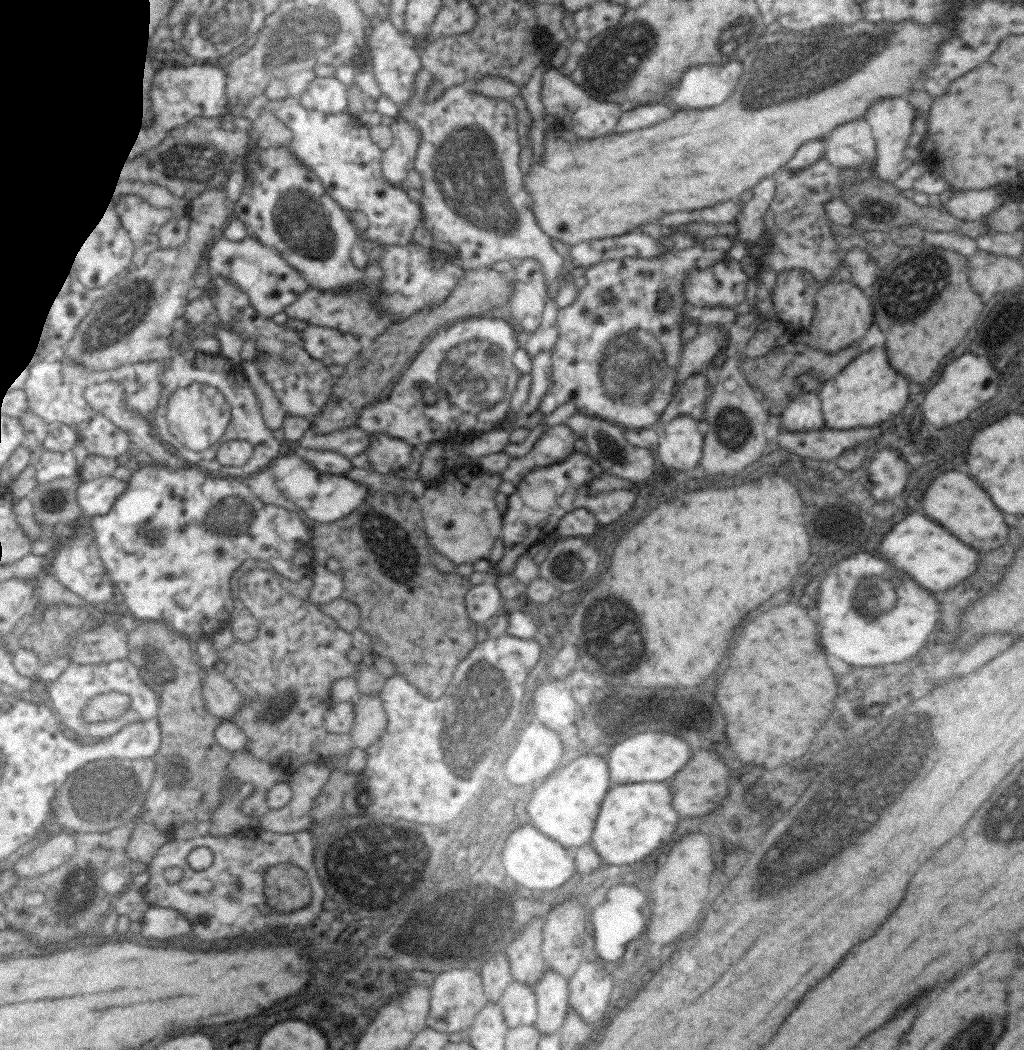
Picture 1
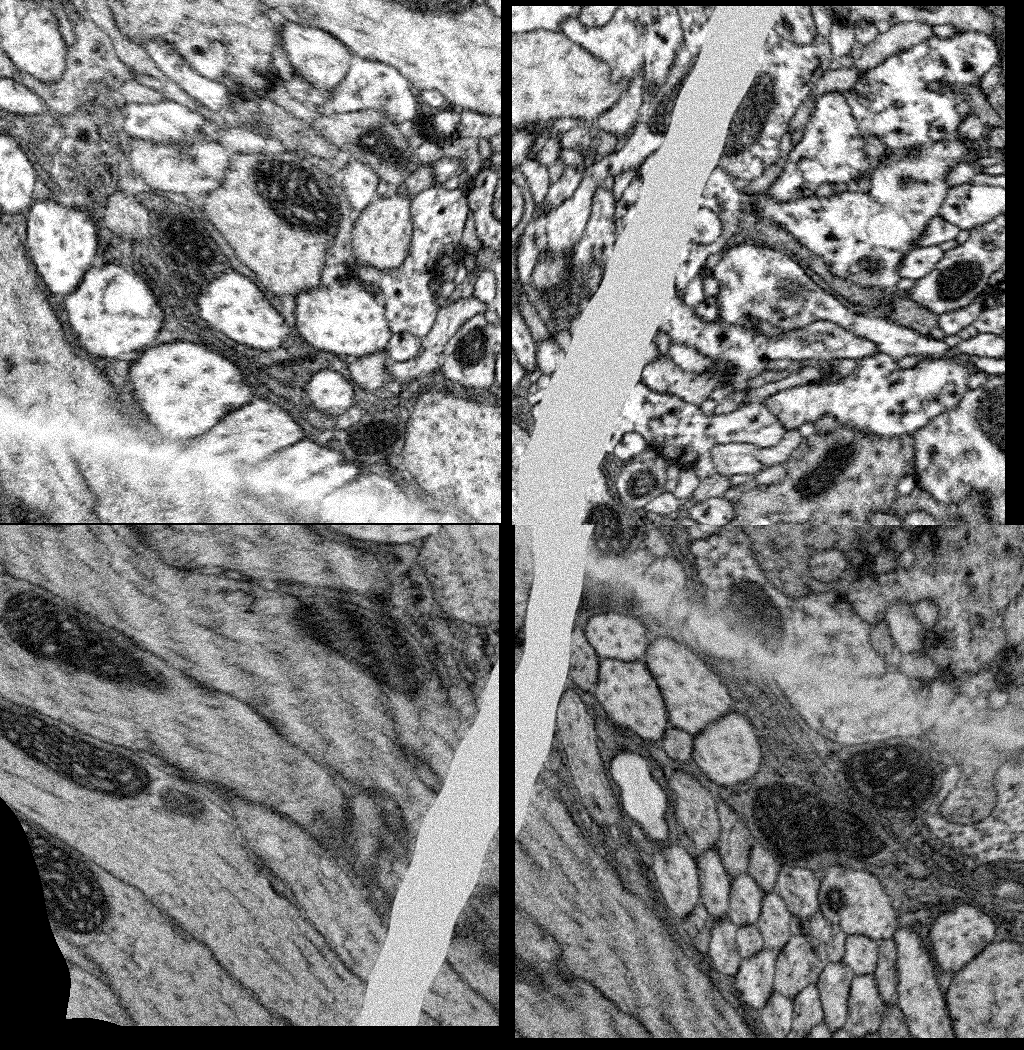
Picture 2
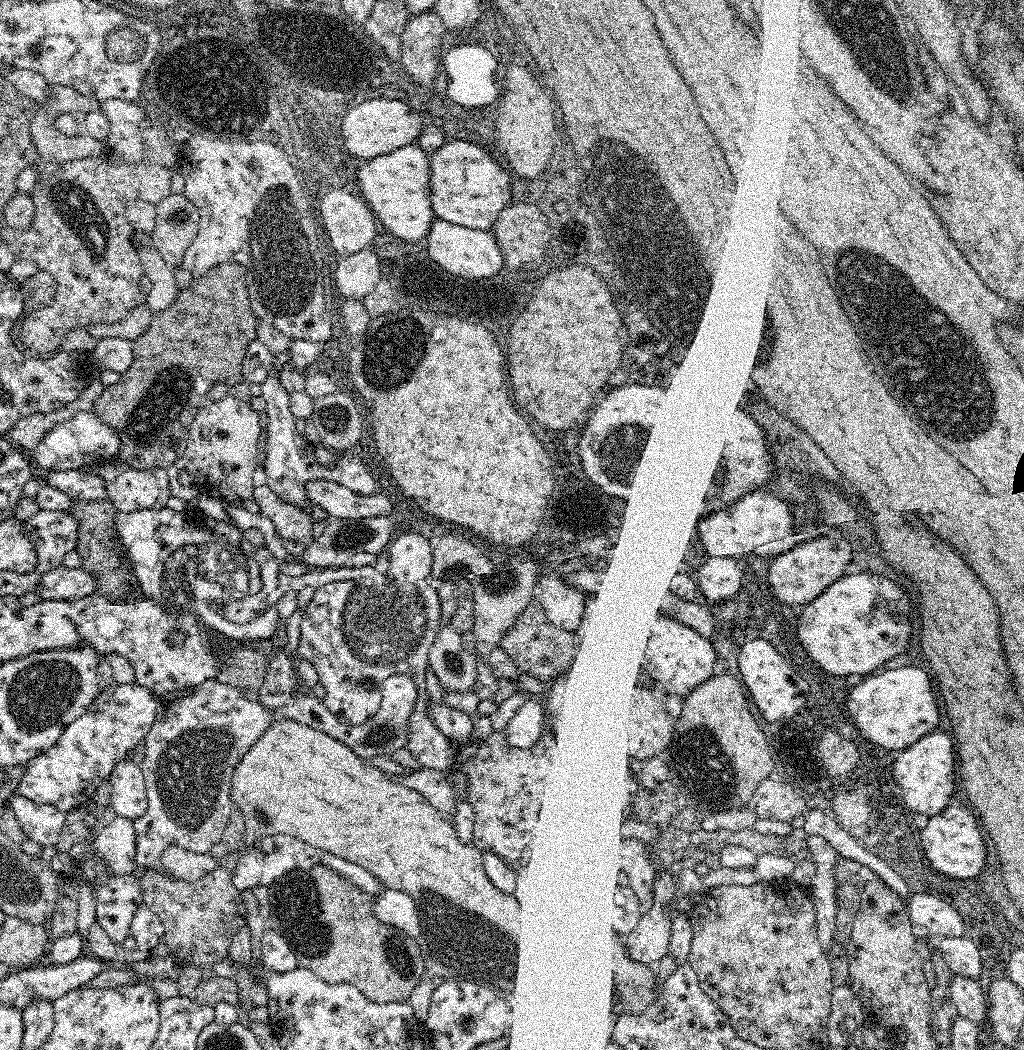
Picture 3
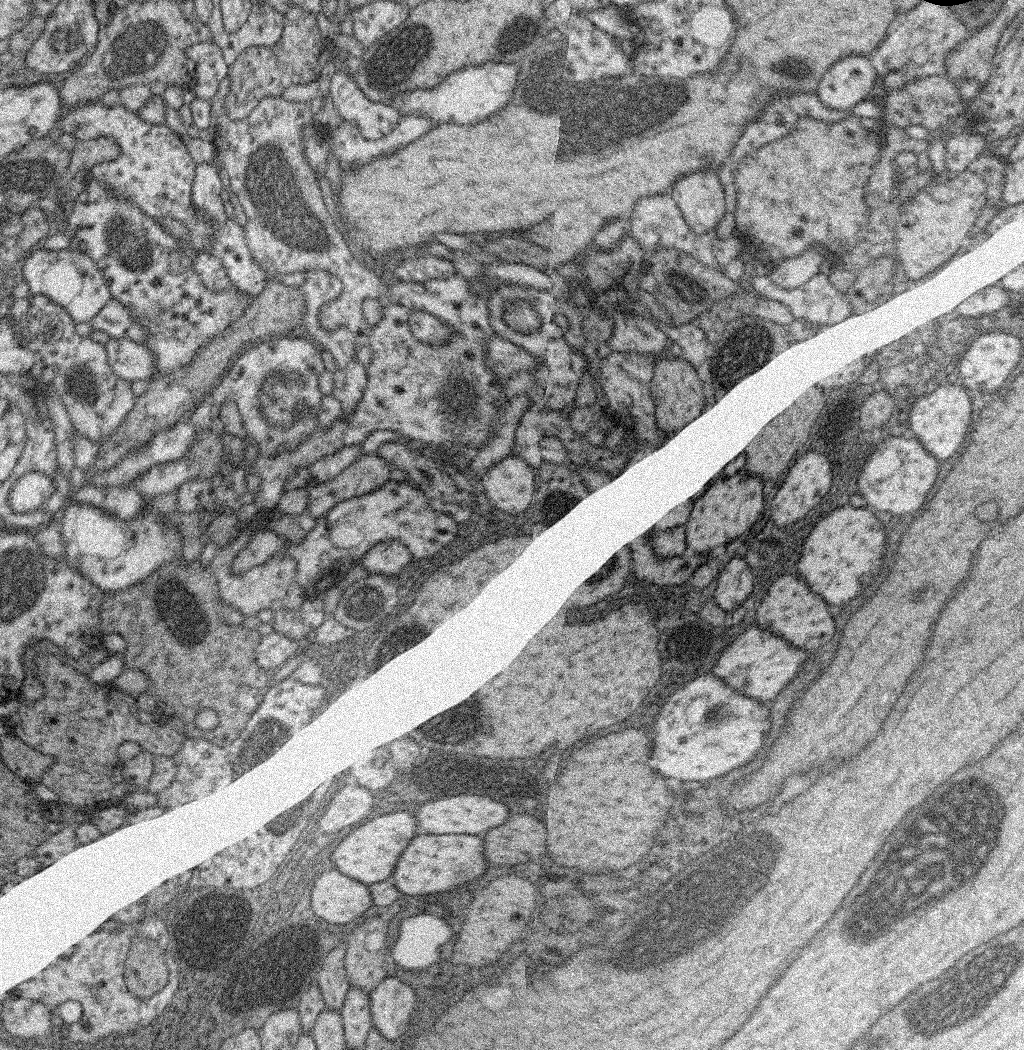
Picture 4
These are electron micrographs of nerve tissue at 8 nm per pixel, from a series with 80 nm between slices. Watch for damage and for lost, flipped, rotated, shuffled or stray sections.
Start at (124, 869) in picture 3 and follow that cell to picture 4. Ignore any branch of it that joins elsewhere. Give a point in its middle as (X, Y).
(209, 65)

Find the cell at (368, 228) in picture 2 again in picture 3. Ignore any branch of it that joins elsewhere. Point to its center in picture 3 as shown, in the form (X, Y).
(639, 724)

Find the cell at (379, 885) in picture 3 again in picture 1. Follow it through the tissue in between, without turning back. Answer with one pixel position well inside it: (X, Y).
(640, 117)

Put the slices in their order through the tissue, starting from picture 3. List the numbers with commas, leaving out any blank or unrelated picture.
3, 1, 4, 2

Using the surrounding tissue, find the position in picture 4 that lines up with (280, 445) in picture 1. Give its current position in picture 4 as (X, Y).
(71, 487)

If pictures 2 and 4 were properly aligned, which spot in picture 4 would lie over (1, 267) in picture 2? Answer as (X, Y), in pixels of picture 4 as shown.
(995, 432)

